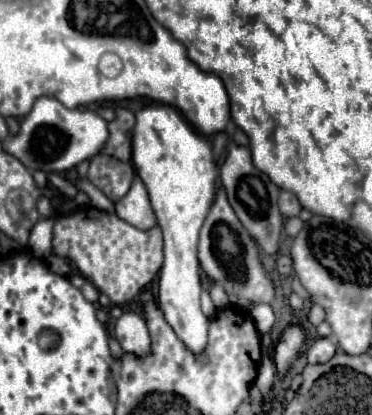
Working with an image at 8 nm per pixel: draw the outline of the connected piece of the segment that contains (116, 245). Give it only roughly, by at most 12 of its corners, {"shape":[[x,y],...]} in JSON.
{"shape":[[93,206],[57,216],[53,250],[117,306],[163,264],[143,232]]}

